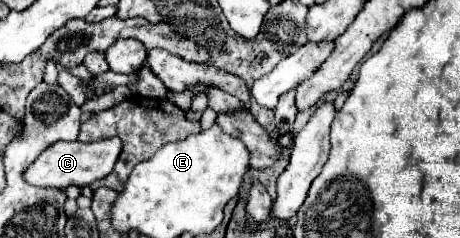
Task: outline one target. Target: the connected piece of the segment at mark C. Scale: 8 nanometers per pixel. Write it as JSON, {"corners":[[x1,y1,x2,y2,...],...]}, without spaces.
{"corners":[[108,138,104,142,56,142,54,146,48,146,34,164,30,164,22,174,26,182,40,188,68,188,68,186,88,186,94,180,104,178,112,172,118,154,122,150,122,142,118,138]]}

